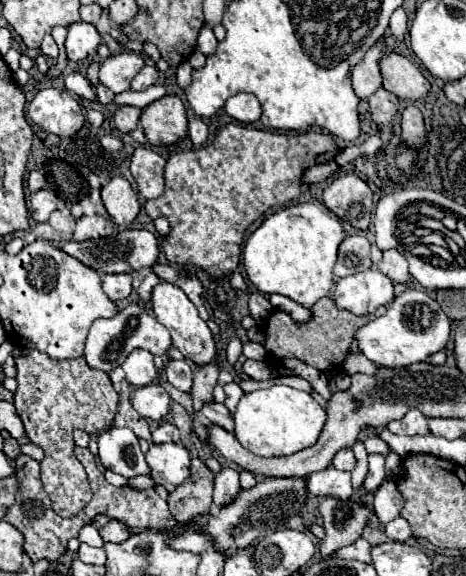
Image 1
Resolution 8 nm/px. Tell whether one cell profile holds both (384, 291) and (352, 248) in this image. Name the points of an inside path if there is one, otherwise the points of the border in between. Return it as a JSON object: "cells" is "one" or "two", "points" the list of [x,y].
{"cells":"two","points":[[336,280],[340,280],[342,279],[342,277],[347,277],[348,275],[355,275],[356,273],[367,271],[369,268],[374,267]]}

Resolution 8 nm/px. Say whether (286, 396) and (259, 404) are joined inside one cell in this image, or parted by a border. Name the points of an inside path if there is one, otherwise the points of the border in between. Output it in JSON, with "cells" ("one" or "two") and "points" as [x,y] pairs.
{"cells":"one","points":[[273,403]]}

